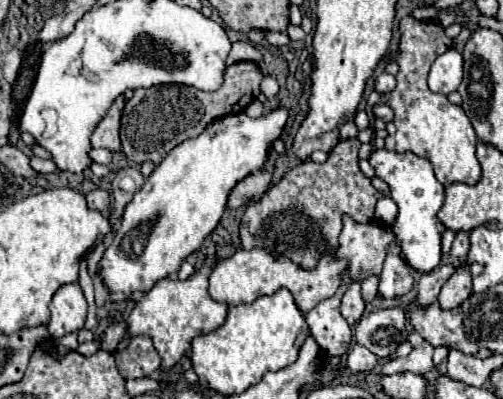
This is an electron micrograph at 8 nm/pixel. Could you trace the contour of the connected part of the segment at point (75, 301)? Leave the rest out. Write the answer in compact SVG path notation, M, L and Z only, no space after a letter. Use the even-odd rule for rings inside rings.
M77 282L63 284L53 294L49 310L51 310L51 320L47 324L49 334L69 334L81 330L87 318L87 302L81 286Z

